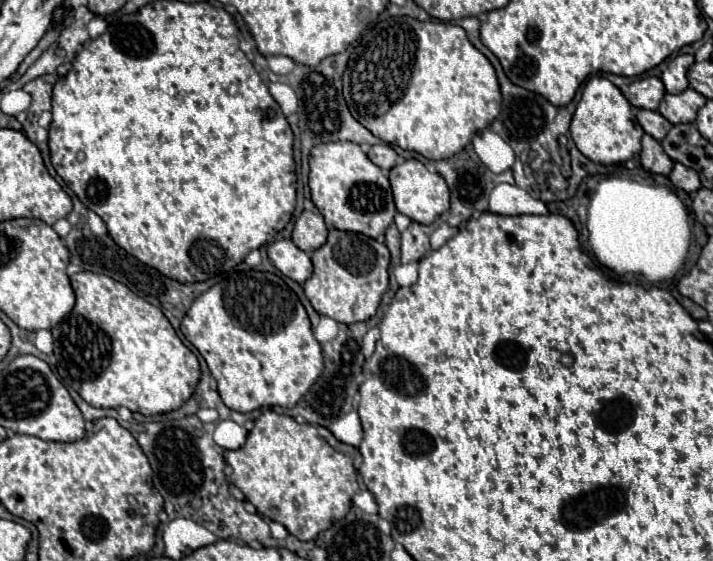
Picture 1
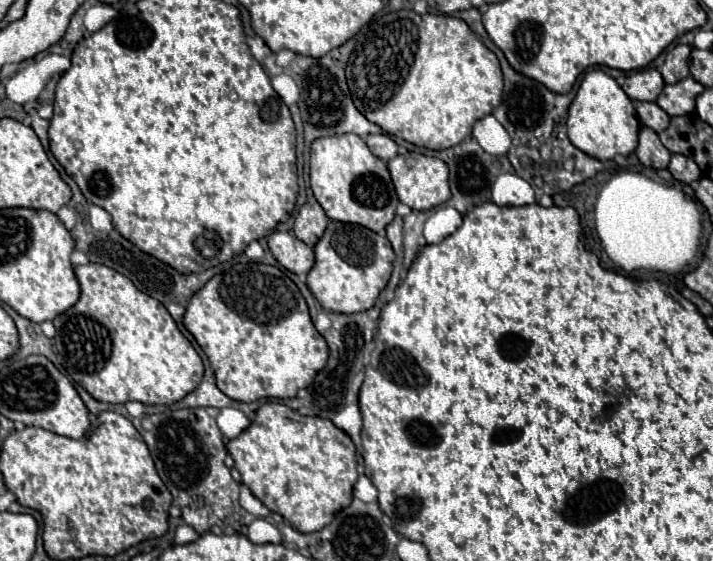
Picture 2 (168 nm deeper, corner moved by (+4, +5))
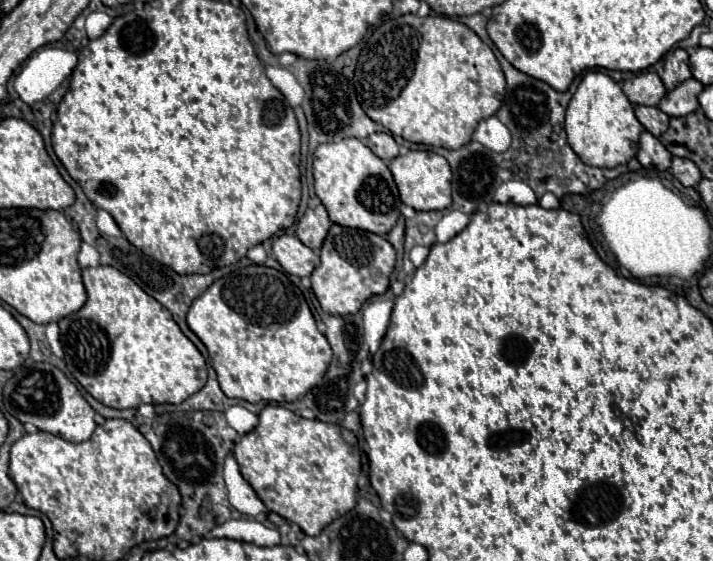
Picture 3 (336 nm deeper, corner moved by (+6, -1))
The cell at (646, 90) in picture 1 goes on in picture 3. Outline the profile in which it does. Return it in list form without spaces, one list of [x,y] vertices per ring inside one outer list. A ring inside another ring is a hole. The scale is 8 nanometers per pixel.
[[[643,71],[623,83],[623,93],[633,105],[657,105],[667,89],[655,71]]]

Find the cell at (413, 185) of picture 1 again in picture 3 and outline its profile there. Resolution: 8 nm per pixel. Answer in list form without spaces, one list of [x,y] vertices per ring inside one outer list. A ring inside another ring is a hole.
[[[409,151],[389,163],[401,201],[415,211],[443,211],[451,207],[451,167],[445,157],[431,151]]]

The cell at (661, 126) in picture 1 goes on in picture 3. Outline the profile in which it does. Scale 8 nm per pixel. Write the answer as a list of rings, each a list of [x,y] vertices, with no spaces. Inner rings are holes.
[[[637,105],[635,107],[635,115],[641,121],[641,125],[653,133],[655,137],[663,135],[669,127],[669,115],[665,115],[659,107],[645,107],[645,105]]]

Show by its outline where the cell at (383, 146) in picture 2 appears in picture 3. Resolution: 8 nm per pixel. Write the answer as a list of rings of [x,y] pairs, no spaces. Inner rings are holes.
[[[373,133],[365,139],[365,143],[385,163],[389,163],[391,159],[395,159],[399,155],[399,145],[395,143],[395,139],[389,133]]]

